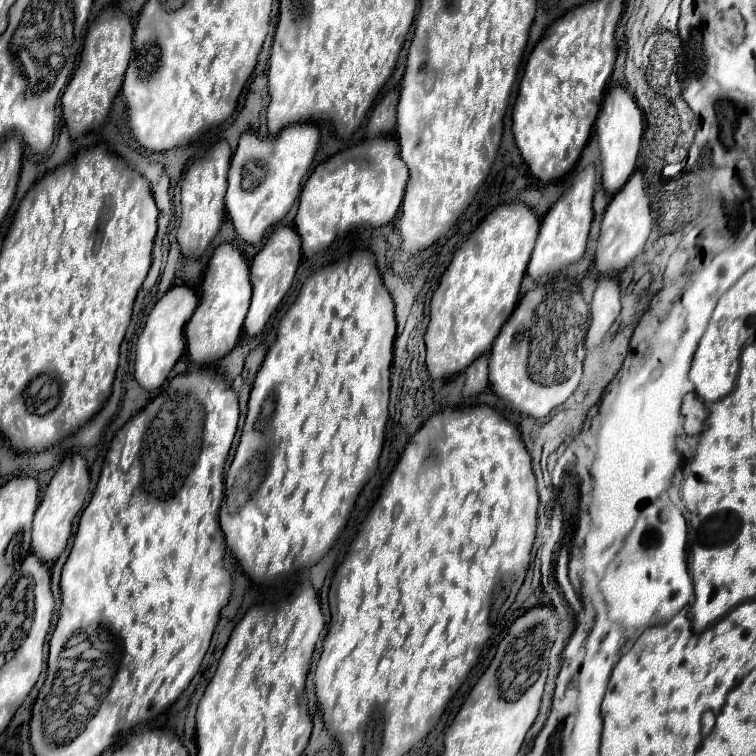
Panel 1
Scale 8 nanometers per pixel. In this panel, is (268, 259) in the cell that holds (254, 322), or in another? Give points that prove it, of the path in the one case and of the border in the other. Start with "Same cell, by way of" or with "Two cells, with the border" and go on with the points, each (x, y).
Same cell, by way of (259, 302), (265, 283)

